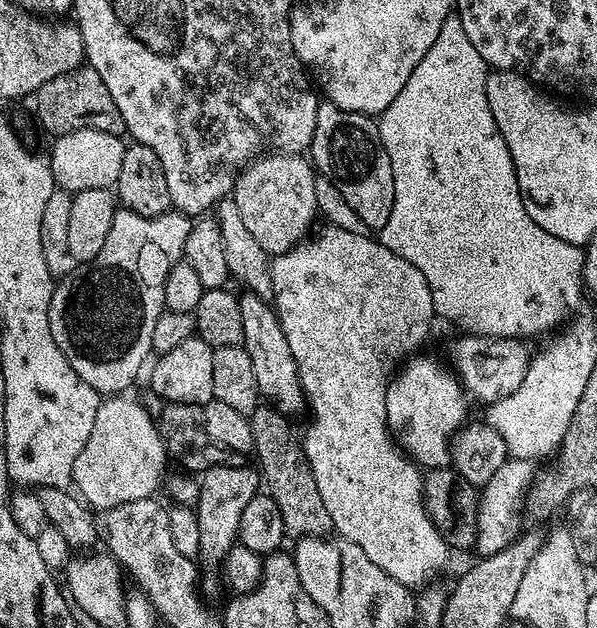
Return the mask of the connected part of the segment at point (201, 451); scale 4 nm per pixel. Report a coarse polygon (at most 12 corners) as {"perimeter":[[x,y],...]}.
{"perimeter":[[152,391],[169,458],[189,473],[244,467],[242,452],[207,437],[205,406],[165,403]]}

